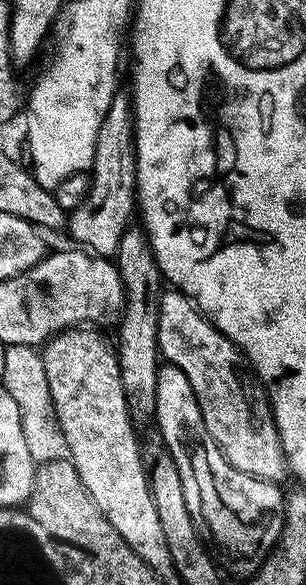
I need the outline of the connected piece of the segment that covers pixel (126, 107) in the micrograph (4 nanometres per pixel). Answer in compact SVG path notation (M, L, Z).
M116 91L113 102L109 102L109 110L105 110L105 118L101 118L101 130L97 130L97 146L95 157L89 169L91 189L81 206L69 214L65 225L66 231L71 231L71 236L76 240L80 249L86 250L93 256L104 258L114 257L119 248L121 234L132 223L131 212L137 208L137 193L135 191L135 109L131 97L126 91Z

